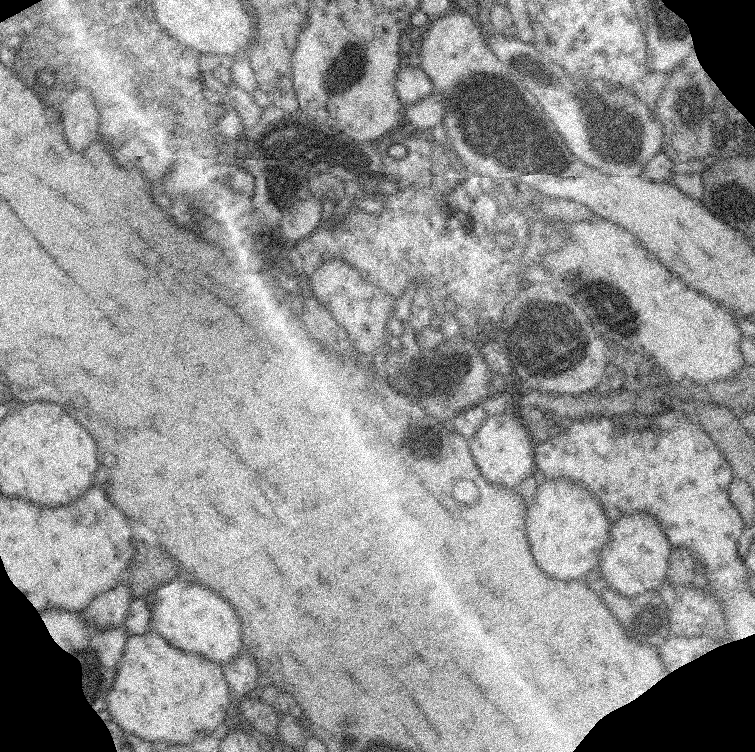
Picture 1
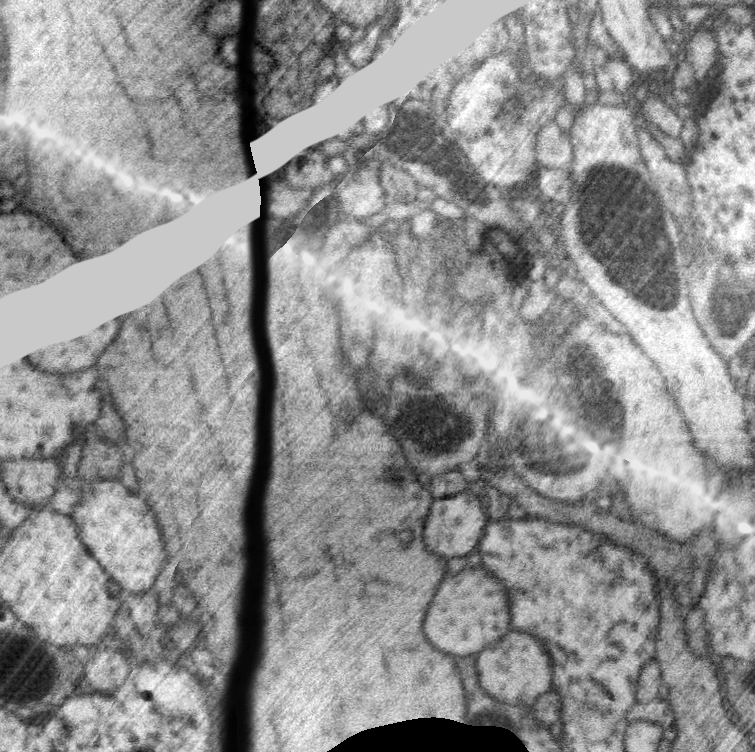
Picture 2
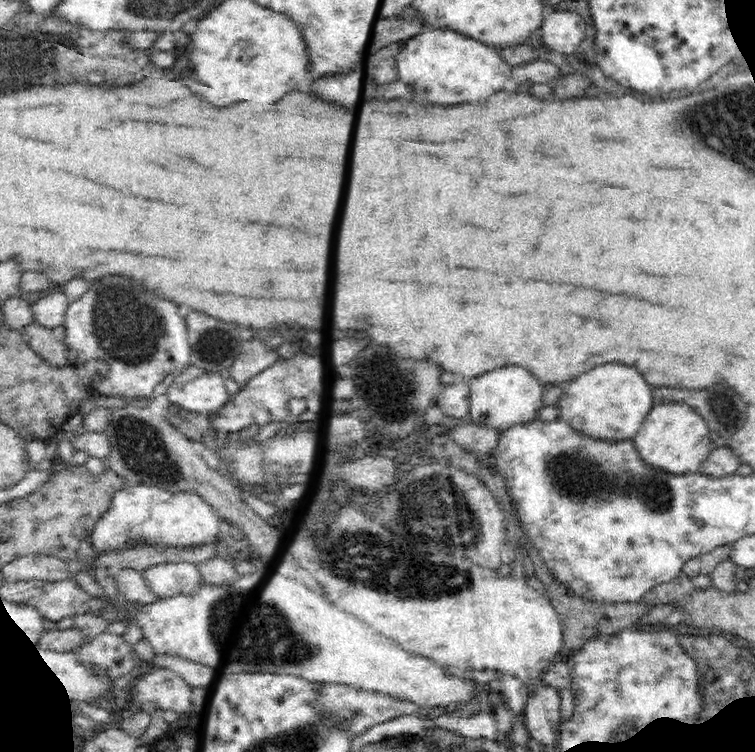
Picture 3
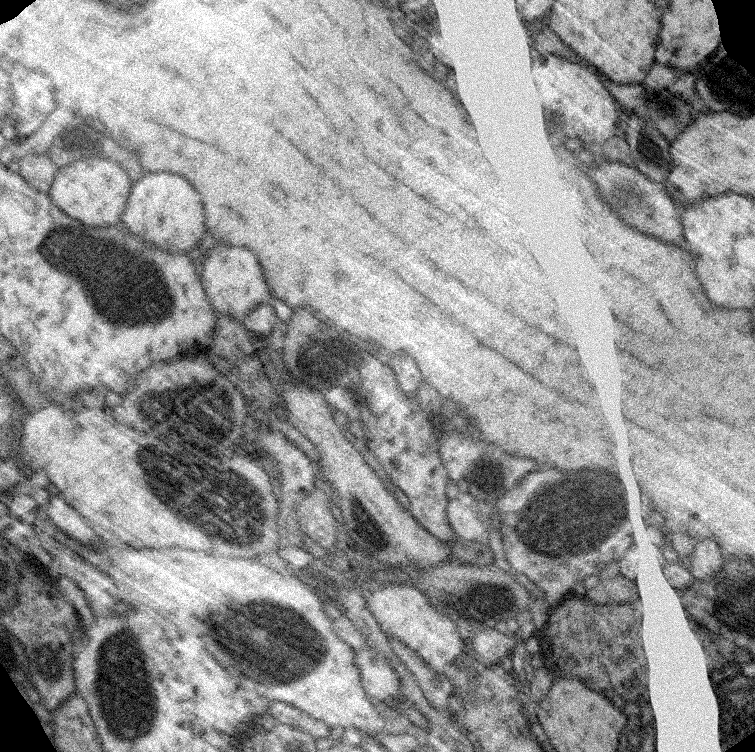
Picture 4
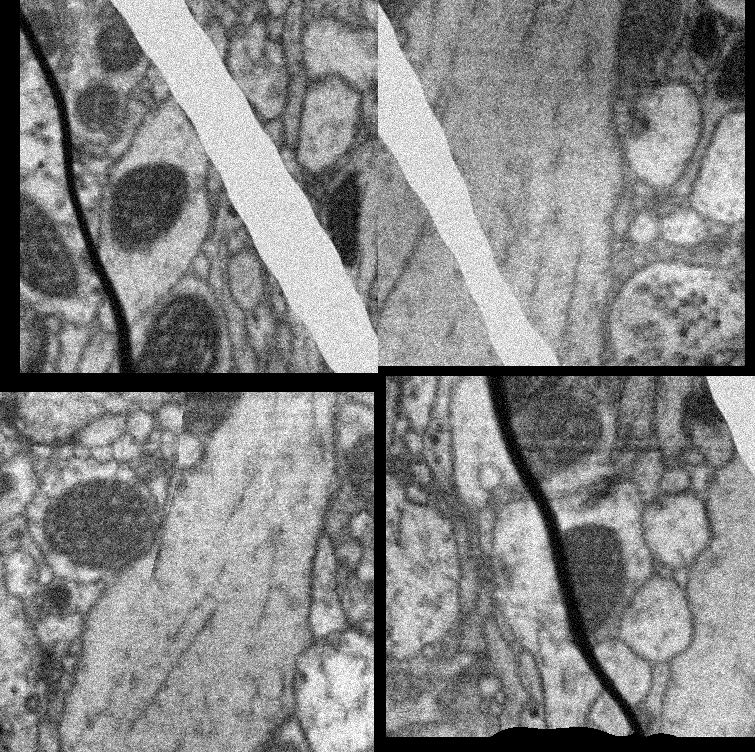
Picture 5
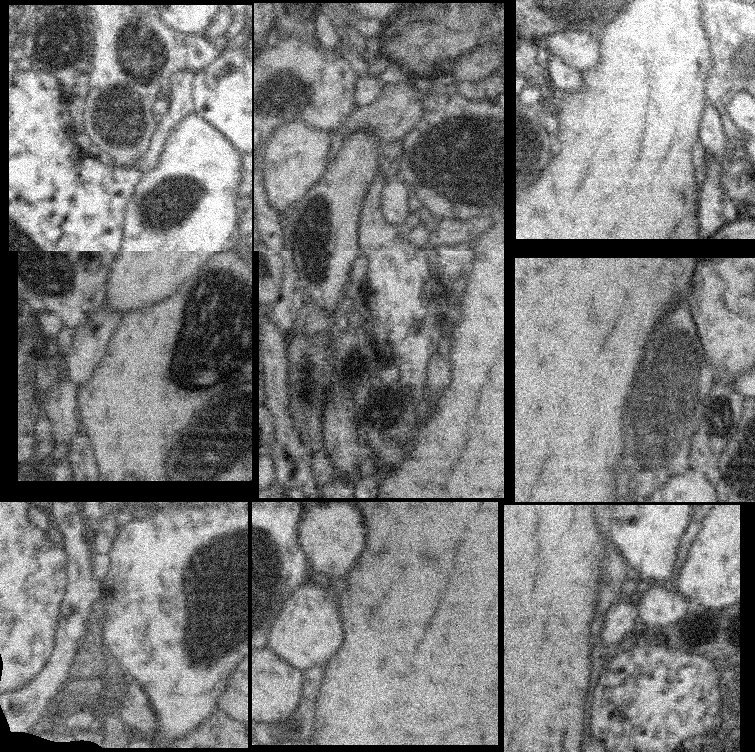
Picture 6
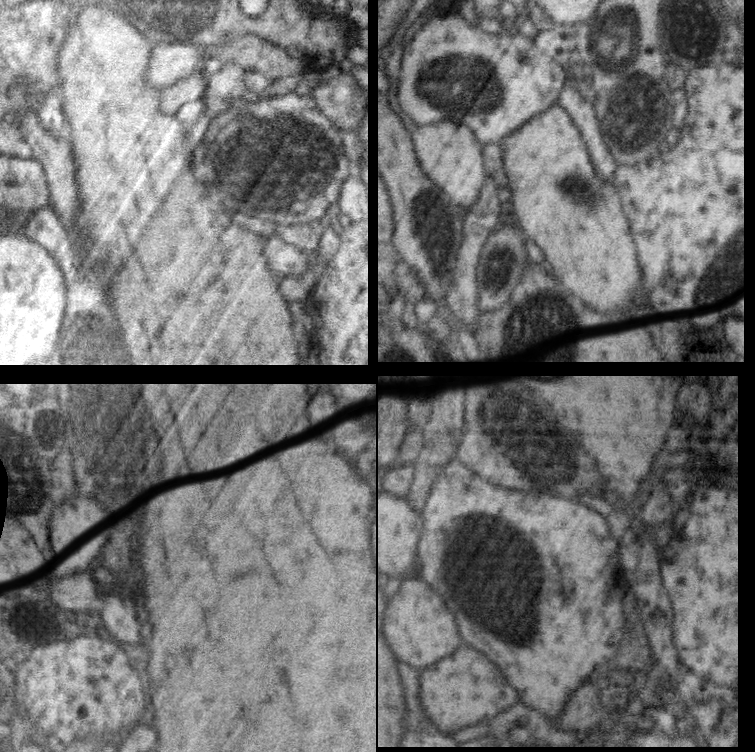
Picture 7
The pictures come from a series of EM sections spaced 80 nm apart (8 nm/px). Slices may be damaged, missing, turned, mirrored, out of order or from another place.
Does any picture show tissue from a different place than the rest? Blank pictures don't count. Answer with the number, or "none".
none

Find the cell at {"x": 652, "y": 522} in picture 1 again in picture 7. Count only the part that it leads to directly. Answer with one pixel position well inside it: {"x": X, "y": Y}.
{"x": 468, "y": 688}

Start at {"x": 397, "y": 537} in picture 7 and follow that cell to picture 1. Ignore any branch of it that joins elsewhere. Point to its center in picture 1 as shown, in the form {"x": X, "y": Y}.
{"x": 502, "y": 448}

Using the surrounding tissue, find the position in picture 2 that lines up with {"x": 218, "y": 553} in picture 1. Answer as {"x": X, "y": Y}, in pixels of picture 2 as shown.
{"x": 174, "y": 478}

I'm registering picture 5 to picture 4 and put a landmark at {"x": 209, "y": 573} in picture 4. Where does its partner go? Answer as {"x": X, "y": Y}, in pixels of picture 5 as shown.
{"x": 134, "y": 298}

